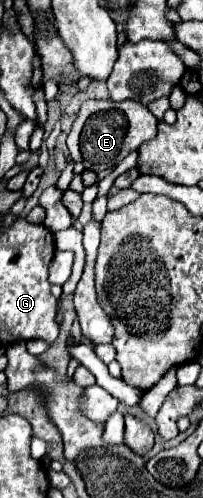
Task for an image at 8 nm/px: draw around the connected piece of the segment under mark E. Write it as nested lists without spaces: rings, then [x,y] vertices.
[[[86,100],[68,134],[68,150],[74,162],[96,174],[114,170],[130,152],[138,150],[146,140],[156,136],[158,120],[140,102],[134,100]]]

